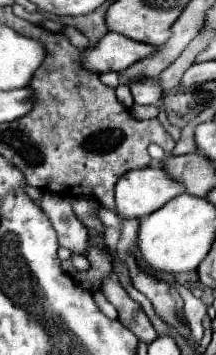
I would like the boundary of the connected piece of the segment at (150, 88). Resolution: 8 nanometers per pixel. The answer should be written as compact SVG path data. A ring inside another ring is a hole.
M147 79L147 83L129 83L135 103L139 105L157 105L163 91L159 91L157 79Z

